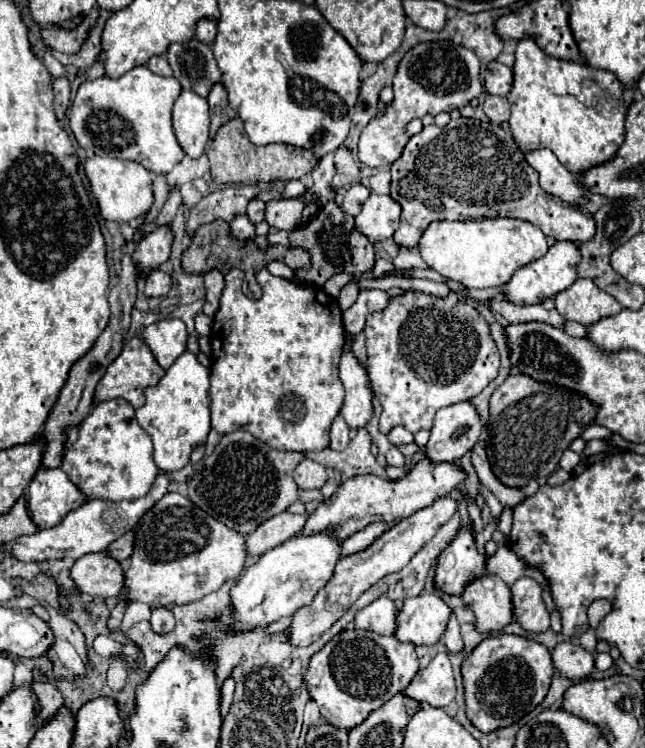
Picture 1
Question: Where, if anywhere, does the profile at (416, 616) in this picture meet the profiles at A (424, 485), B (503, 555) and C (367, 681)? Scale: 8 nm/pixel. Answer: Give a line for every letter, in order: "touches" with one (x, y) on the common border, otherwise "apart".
A: apart
B: apart
C: touches (404, 641)

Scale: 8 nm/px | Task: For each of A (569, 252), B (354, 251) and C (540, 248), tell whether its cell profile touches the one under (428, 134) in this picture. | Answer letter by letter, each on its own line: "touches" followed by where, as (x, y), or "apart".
A: touches (568, 239)
B: apart
C: touches (483, 218)

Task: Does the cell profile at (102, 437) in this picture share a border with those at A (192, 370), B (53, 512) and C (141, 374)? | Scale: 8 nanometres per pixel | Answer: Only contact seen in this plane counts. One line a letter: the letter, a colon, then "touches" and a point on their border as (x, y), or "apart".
A: touches (149, 435)
B: touches (73, 482)
C: touches (118, 397)

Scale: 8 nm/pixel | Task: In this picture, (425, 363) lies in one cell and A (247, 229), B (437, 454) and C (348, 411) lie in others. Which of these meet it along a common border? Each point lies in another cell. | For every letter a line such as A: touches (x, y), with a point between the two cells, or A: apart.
A: apart
B: touches (444, 407)
C: touches (369, 381)

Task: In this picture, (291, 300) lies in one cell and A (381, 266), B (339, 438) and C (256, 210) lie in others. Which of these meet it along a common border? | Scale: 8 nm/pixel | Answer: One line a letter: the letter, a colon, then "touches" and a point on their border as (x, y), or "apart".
A: apart
B: touches (330, 429)
C: apart

